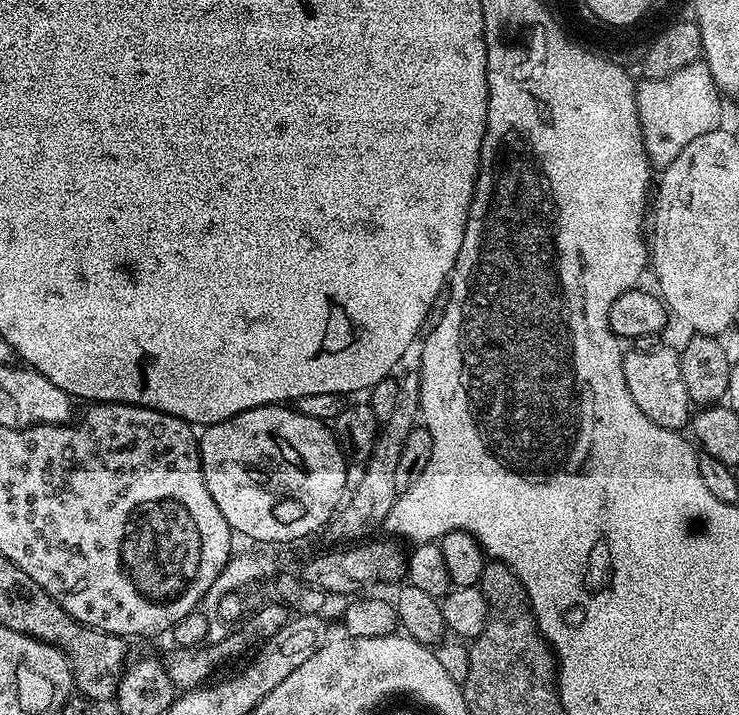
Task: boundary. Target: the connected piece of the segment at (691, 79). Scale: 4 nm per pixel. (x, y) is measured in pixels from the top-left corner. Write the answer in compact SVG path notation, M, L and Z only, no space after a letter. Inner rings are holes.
M704 62L684 66L664 79L641 80L635 90L644 145L655 167L668 167L694 138L714 131L723 123L722 98Z

